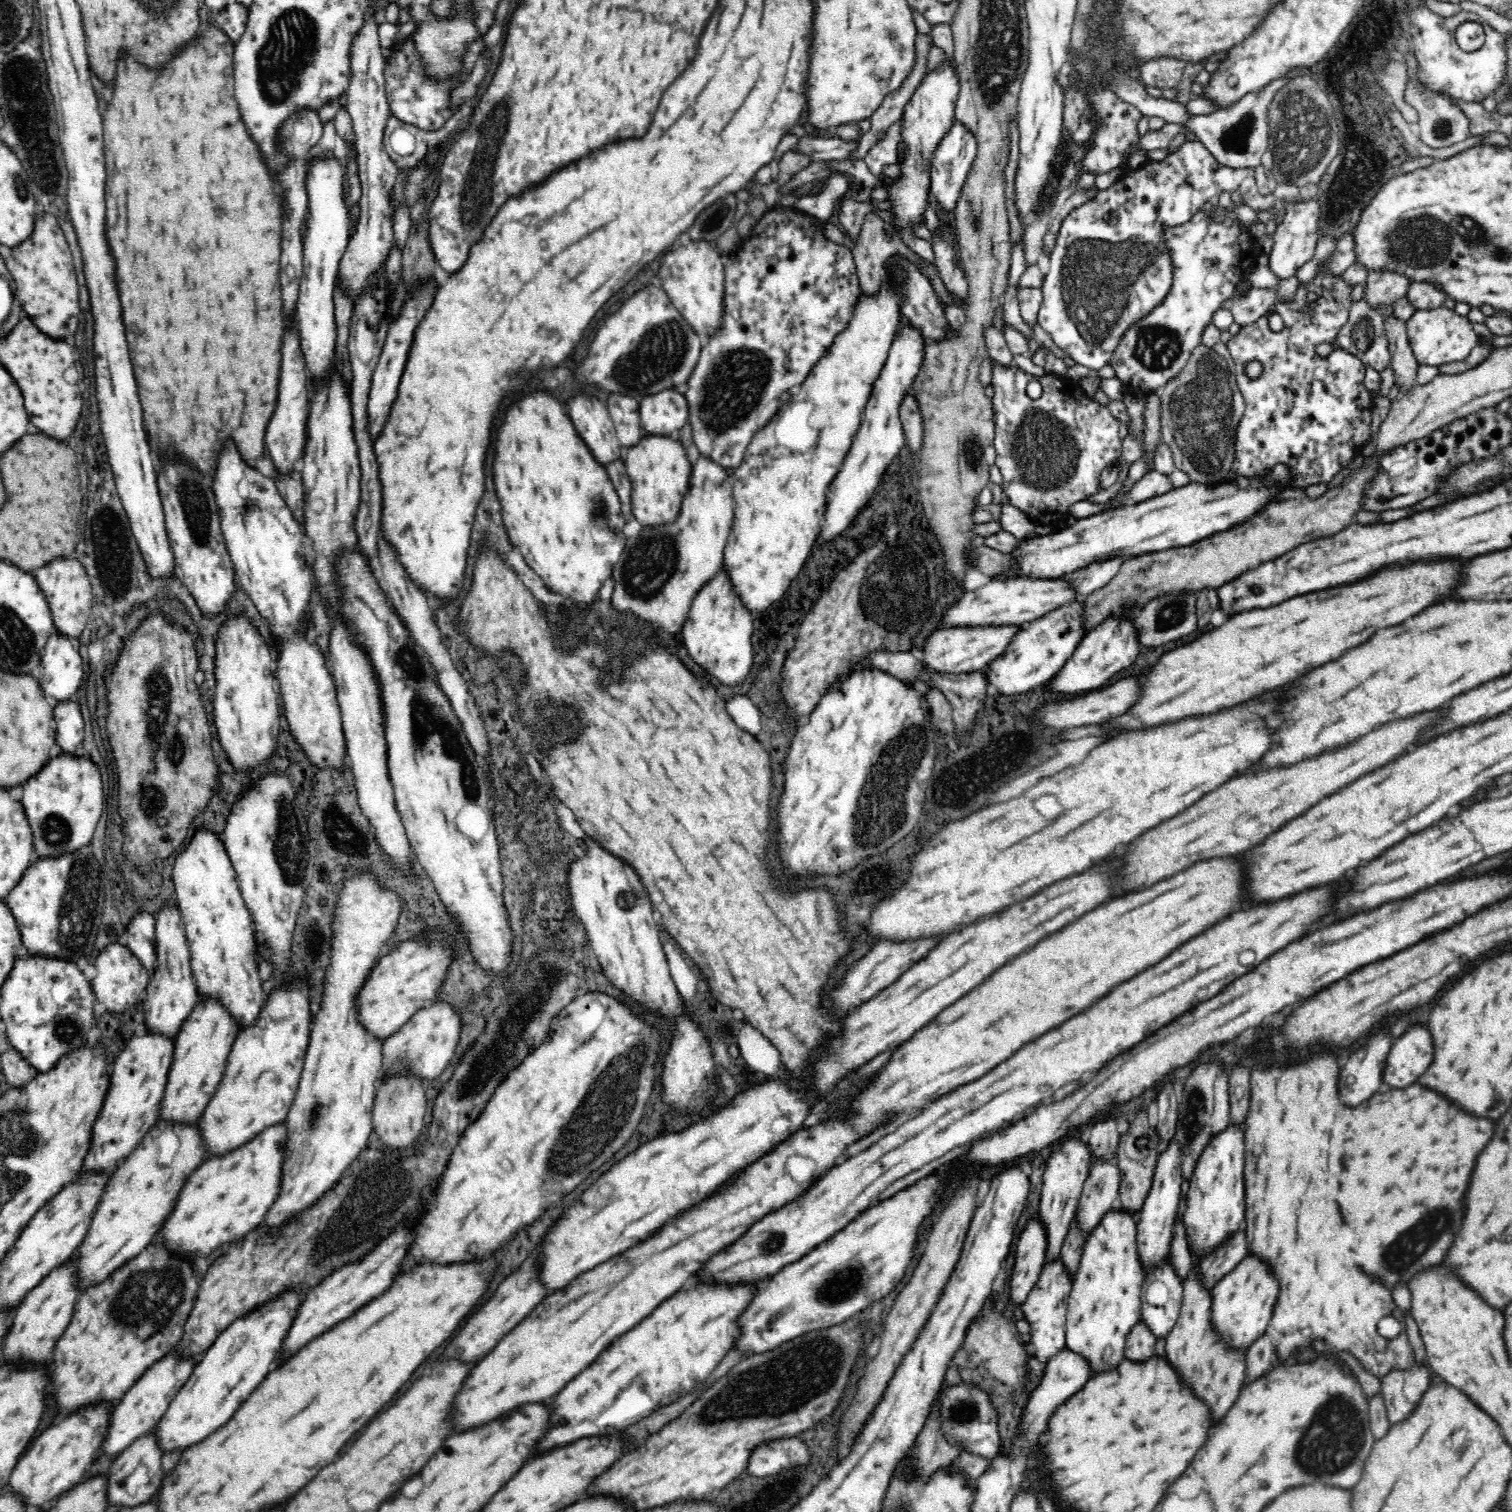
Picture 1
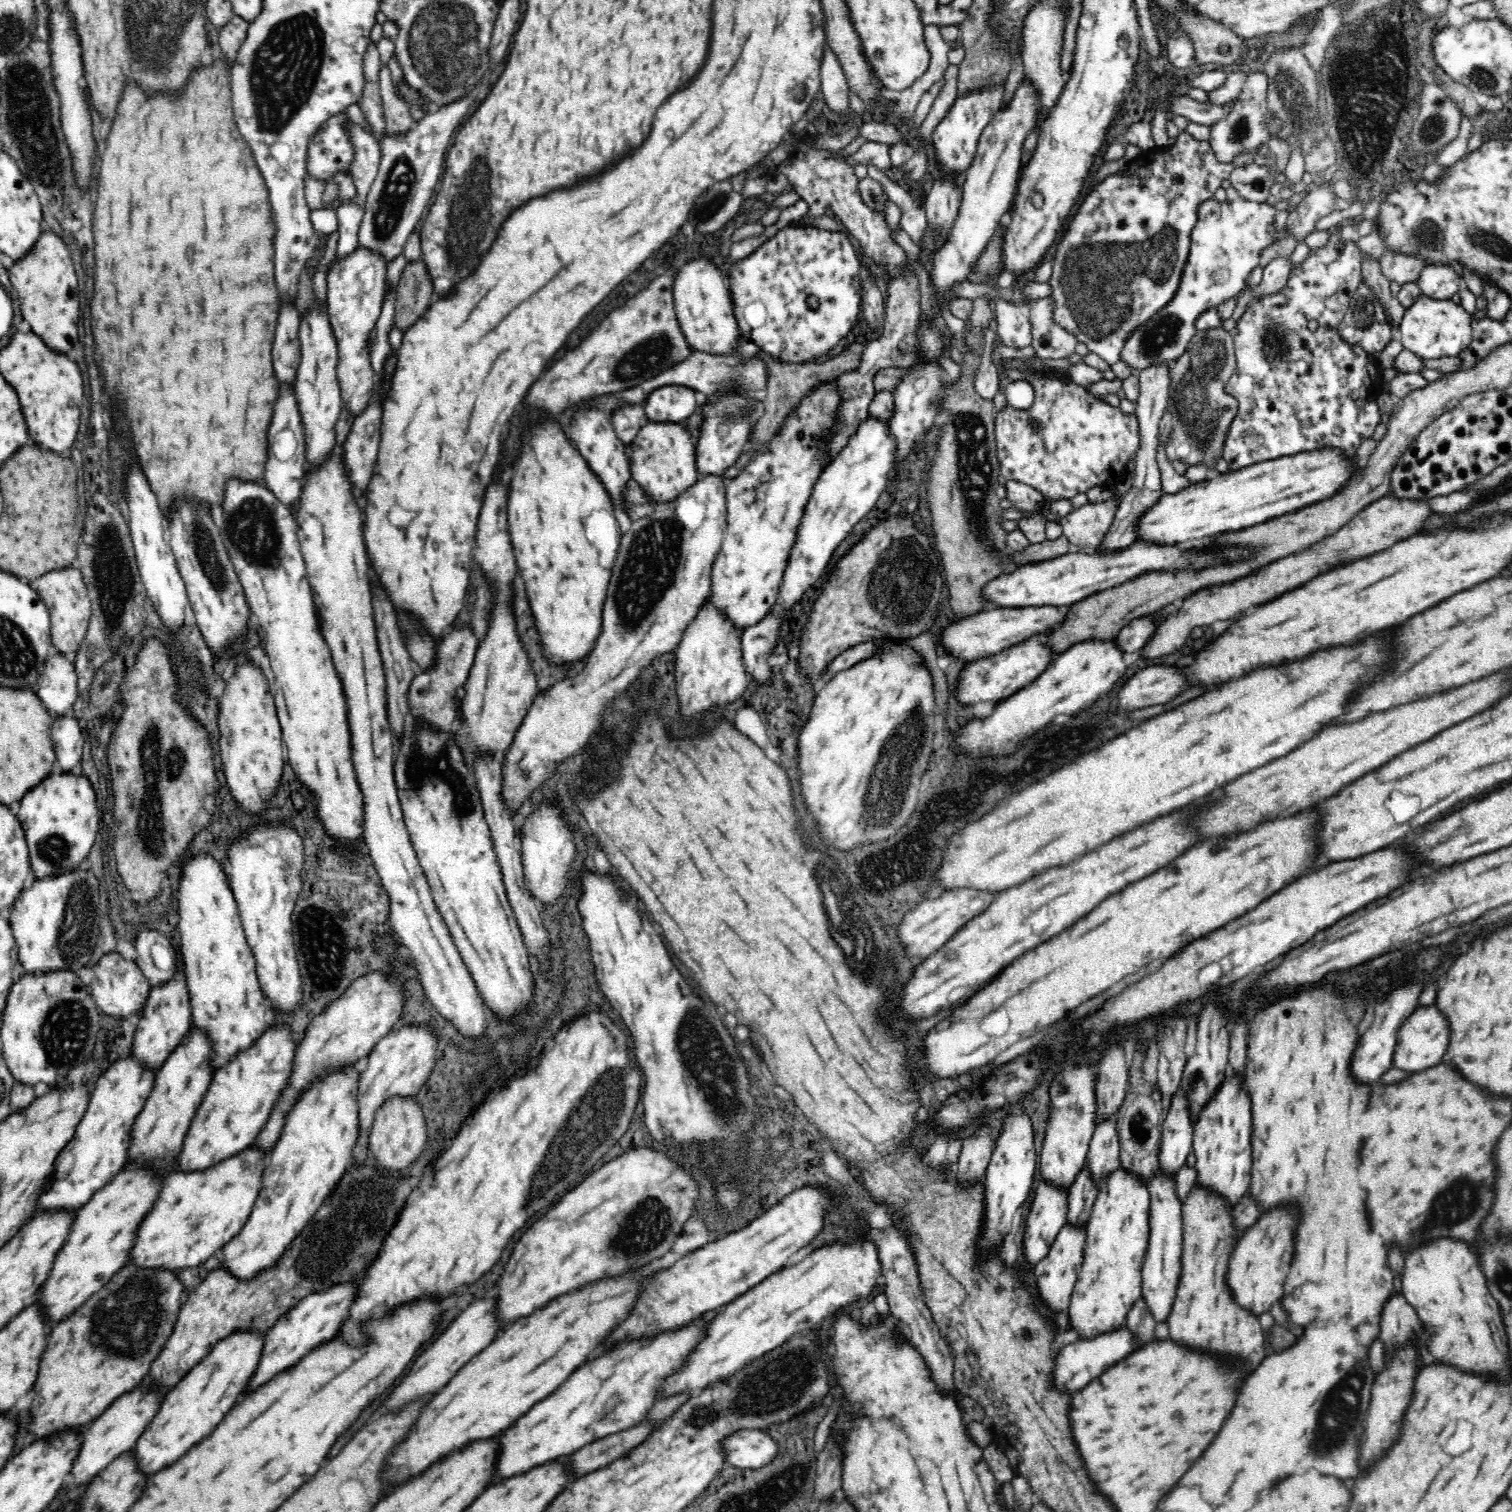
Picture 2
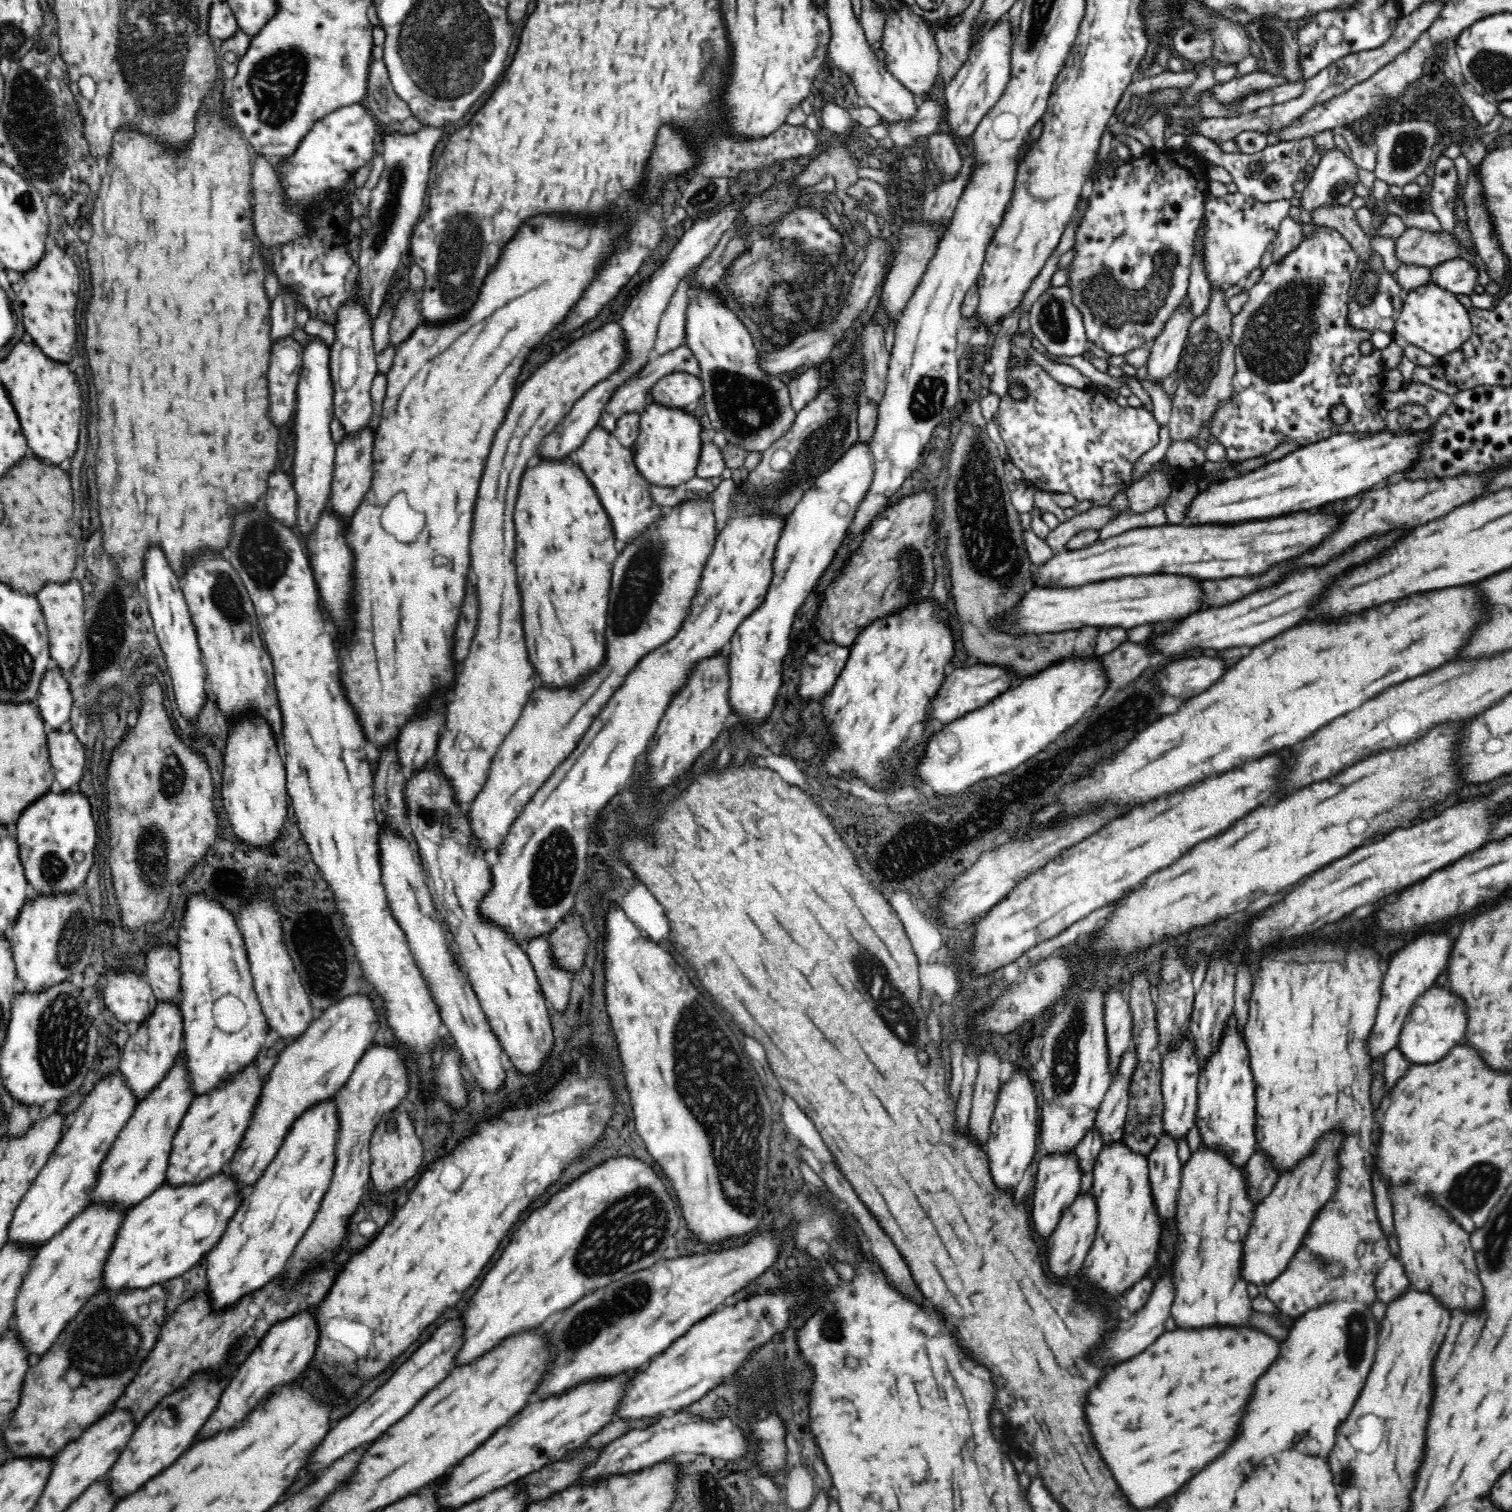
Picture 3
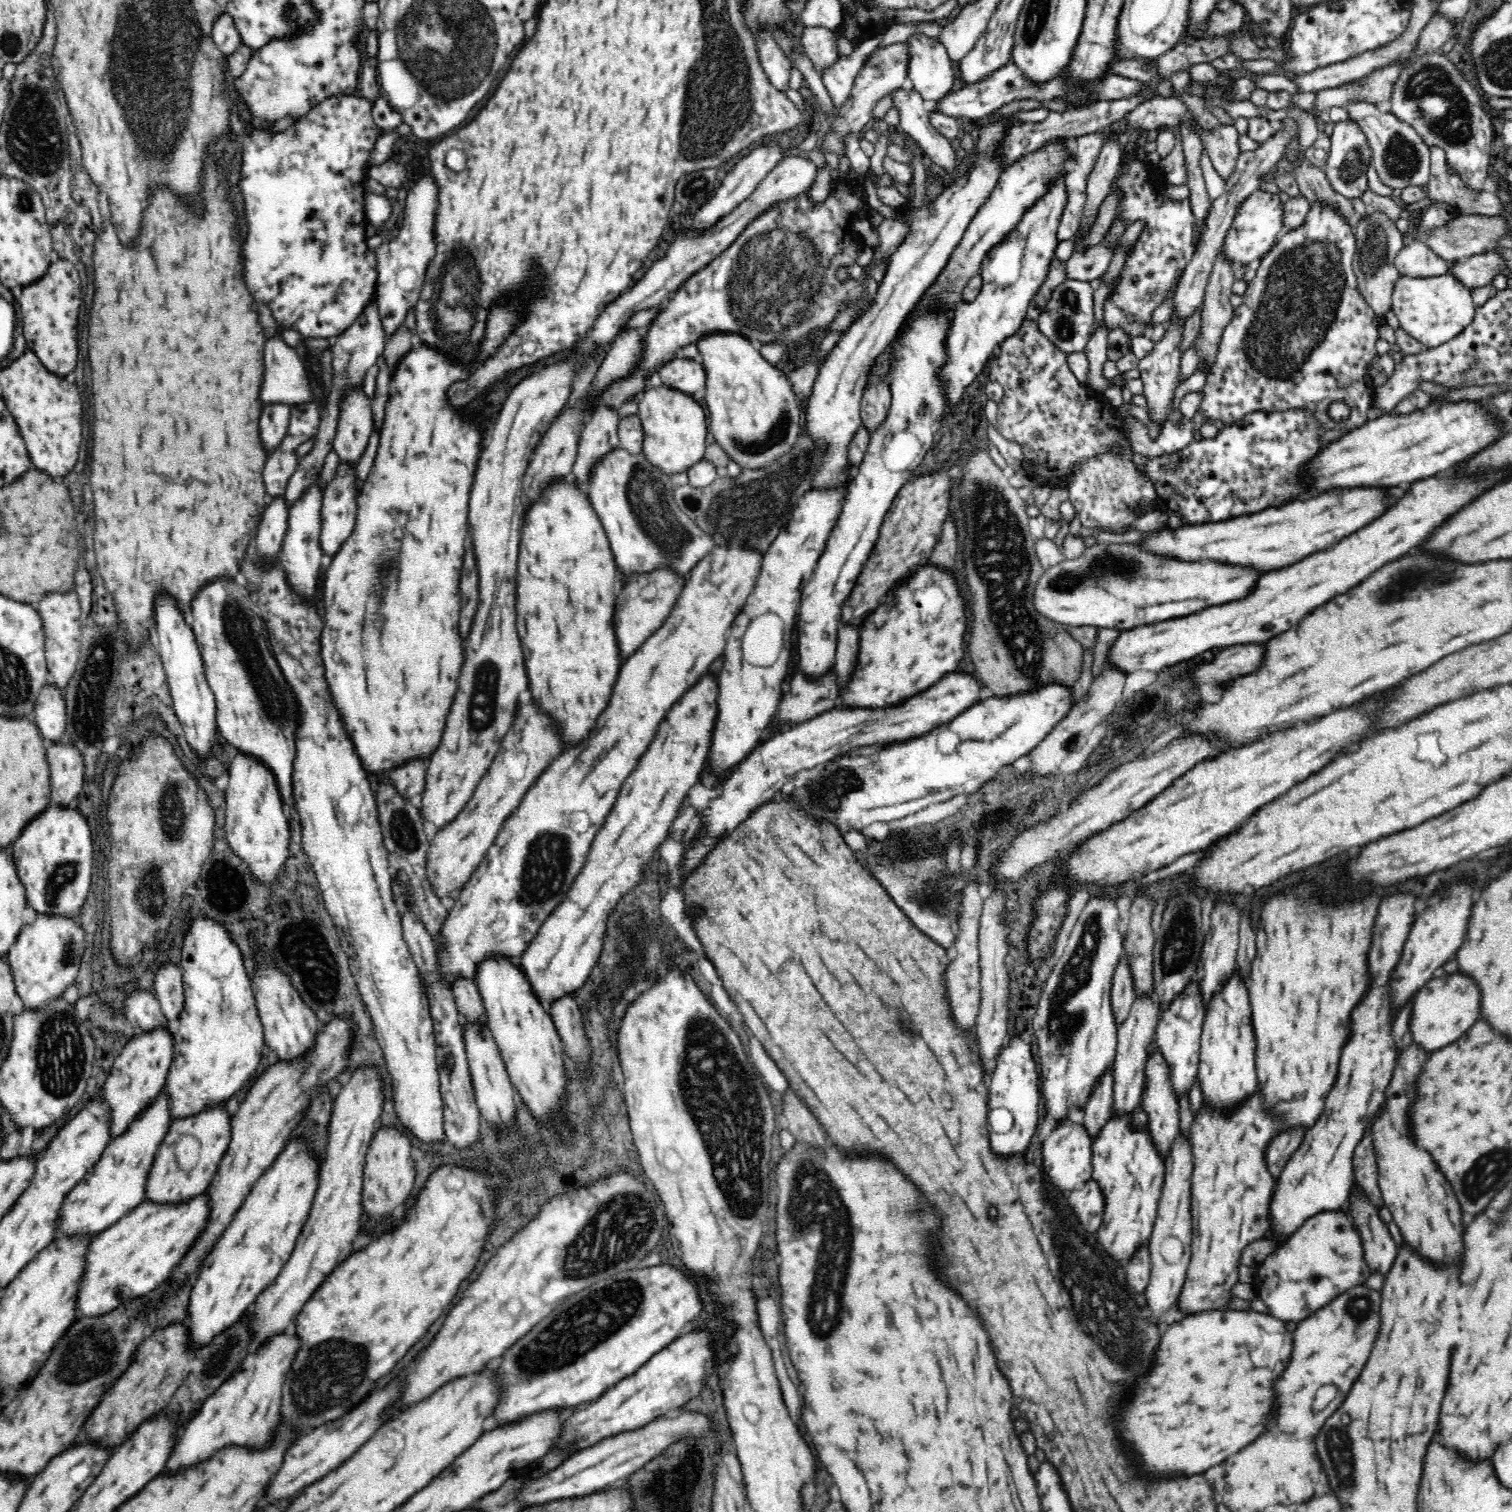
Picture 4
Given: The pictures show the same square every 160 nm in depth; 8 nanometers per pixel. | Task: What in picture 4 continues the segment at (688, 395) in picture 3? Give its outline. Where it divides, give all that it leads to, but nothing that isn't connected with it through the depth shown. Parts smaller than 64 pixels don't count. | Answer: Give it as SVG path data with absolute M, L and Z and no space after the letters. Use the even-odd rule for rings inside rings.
M674 358L662 365L658 372L664 387L670 387L684 394L692 396L705 388L706 371L694 360Z

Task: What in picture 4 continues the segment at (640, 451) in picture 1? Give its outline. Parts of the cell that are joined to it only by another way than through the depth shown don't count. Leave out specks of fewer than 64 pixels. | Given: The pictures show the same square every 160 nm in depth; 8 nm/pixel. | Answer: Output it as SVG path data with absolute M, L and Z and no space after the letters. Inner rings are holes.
M661 385L644 390L638 406L637 415L644 432L641 454L654 468L671 476L687 472L691 466L703 459L708 434L706 412L692 396Z

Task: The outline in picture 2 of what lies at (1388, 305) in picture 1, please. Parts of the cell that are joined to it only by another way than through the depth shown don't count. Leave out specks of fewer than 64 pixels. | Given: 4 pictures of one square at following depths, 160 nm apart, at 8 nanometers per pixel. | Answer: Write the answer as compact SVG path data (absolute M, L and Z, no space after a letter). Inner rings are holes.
M1386 253L1378 260L1380 273L1399 286L1406 283L1416 283L1420 270L1425 266L1420 259L1400 253Z

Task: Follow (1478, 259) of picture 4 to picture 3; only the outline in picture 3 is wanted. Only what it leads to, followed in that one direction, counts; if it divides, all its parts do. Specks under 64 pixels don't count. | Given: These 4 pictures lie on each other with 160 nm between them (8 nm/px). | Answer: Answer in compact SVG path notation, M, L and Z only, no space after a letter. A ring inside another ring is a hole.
M1461 255L1433 266L1429 282L1454 295L1473 296L1480 288L1476 278L1476 269L1465 255Z

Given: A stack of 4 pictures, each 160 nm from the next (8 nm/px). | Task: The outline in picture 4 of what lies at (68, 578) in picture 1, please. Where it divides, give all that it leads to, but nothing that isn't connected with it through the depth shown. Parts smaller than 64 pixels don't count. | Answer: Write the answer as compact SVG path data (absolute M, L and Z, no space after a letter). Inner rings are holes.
M68 592L68 594L46 594L40 602L33 604L33 607L40 613L45 630L45 648L48 670L54 684L58 688L63 689L68 686L70 678L75 674L77 668L80 650L81 650L81 614L80 599L76 596L76 592Z

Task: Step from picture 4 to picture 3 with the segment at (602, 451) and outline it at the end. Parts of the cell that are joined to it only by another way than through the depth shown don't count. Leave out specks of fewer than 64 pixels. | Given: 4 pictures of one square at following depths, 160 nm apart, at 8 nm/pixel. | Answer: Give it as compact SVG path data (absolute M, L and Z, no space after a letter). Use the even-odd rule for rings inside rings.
M682 344L678 346L678 348L674 348L674 350L666 352L666 354L658 355L654 353L653 356L649 358L647 365L642 368L640 372L622 382L622 384L614 390L614 394L612 394L610 400L606 403L604 410L602 410L599 418L599 425L606 429L608 433L613 434L615 428L614 426L616 426L616 420L618 420L620 416L624 416L626 413L637 412L641 409L644 410L644 408L648 405L647 394L650 393L653 386L661 378L675 372L684 372L696 375L696 377L701 375L701 368L698 359L694 356L694 353L686 344Z

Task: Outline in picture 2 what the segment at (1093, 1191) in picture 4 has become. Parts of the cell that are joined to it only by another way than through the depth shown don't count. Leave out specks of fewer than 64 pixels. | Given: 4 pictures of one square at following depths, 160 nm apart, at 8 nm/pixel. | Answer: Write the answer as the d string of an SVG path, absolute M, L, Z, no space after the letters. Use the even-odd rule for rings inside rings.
M1064 1225L1052 1243L1048 1256L1035 1266L1033 1274L1039 1298L1049 1310L1060 1313L1066 1312L1084 1257L1084 1240L1086 1240L1085 1229Z

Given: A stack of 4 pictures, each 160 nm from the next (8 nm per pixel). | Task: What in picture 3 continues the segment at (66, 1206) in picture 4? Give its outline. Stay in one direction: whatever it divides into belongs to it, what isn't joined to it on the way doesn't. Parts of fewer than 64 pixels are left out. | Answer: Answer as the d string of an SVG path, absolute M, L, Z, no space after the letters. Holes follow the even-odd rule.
M181 1053L164 1074L164 1078L152 1088L152 1092L138 1102L130 1121L118 1134L114 1146L101 1164L98 1184L91 1194L91 1202L135 1207L167 1182L166 1171L174 1146L173 1140L182 1118L196 1098L191 1092L186 1063L185 1054Z

